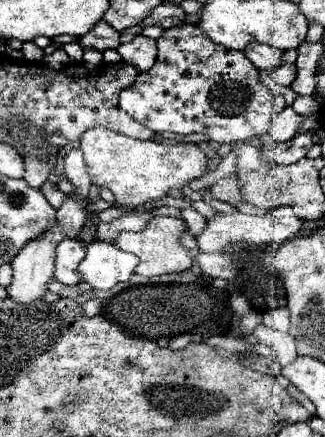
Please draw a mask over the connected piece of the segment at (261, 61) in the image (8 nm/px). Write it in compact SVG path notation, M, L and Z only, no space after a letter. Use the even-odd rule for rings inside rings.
M252 44L244 50L244 54L260 70L264 68L268 72L274 72L278 70L278 66L282 66L282 50L276 50L268 44Z

